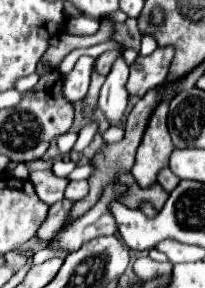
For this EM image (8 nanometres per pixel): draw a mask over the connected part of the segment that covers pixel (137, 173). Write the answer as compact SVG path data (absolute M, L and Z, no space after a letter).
M163 101L163 105L159 105L151 115L149 127L137 149L135 165L131 167L131 175L143 189L157 183L159 171L169 167L169 155L175 149L167 131L167 107L169 101Z

